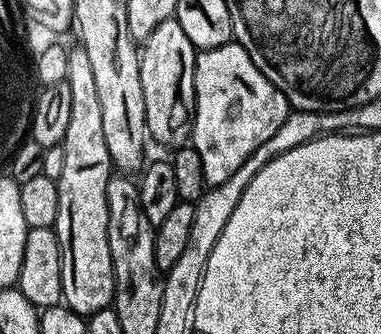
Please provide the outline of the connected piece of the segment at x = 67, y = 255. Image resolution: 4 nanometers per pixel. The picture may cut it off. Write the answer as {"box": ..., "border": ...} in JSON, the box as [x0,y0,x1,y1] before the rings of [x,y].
{"box":[54,46,114,317],"border":[[[73,46],[68,52],[66,82],[70,89],[70,121],[62,144],[62,177],[56,180],[58,217],[54,230],[62,253],[63,306],[87,317],[113,306],[114,265],[108,240],[106,185],[114,168],[102,130],[102,104],[98,102],[94,69],[82,46]]]}

